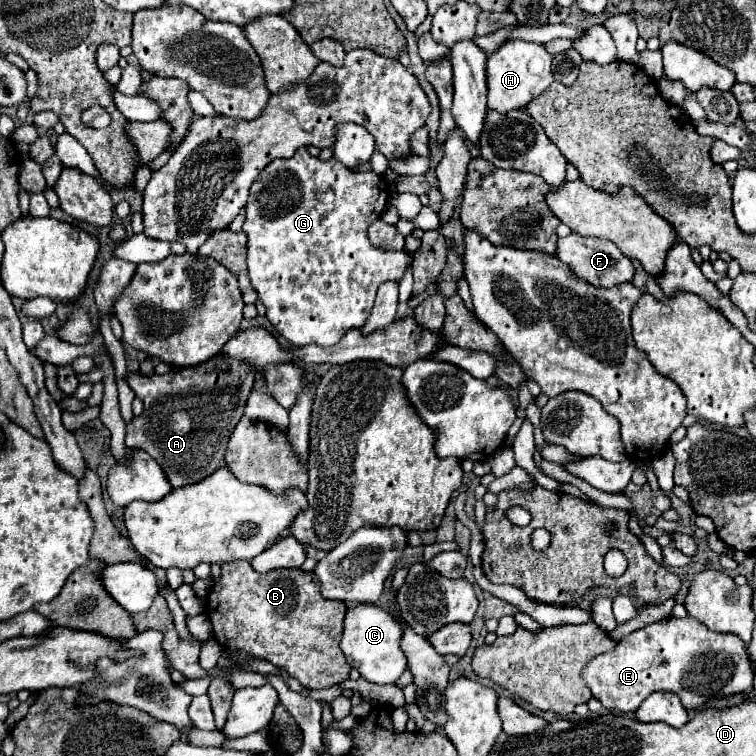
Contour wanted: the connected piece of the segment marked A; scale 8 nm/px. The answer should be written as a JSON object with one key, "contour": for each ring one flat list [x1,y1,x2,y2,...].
{"contour":[[214,359,206,365,188,367,182,373,154,373,152,377,126,375,130,389,144,401,144,413,126,427,126,445,150,453,164,469,172,487,198,483,216,471,224,459,232,429,244,415,256,369,244,361,228,361,228,371,224,371,220,363]]}

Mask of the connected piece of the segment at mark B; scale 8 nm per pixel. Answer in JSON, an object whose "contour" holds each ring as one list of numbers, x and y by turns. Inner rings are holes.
{"contour":[[232,561,222,565,222,579,214,583,206,597,206,617,212,623,214,637,228,651,242,651,250,657,264,659,278,669,286,669,304,689,328,689,348,679,350,665,340,649,340,629,344,627,346,605,320,597,316,577,302,569,274,569,272,573,256,573,248,561]]}

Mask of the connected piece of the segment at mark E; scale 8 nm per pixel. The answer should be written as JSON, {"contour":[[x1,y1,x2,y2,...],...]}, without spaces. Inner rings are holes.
{"contour":[[686,615,682,619,666,617,666,619,660,619,652,625,646,625,642,629,630,633,612,651,594,657,582,677,592,691,592,697,596,697,608,711,614,711,614,713,618,713,618,711,634,713,642,705,642,701,656,691,670,691,670,693,678,695,684,709,692,711,692,709,700,709,708,699,752,691,754,667,752,667,752,663,748,663,746,649,744,649,744,643,740,637,736,637,732,633,710,631,700,621]]}

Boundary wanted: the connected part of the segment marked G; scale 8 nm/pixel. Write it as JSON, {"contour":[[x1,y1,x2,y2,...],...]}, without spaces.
{"contour":[[300,147,290,159,274,159,270,165,264,167,264,171,252,183,250,197,248,197,248,203,246,203,246,221,244,221,244,229,242,229,248,237,246,249,248,249,250,281,252,281,252,287,258,291,258,301,262,301,264,307,266,307,268,321,274,325,278,335,284,337,294,347,306,347,306,345,332,347,332,345,336,345,344,337,346,331,360,329,360,325,364,325,366,317,372,311,378,285,384,283,384,281,400,283,400,279,404,277,406,269,412,263,412,255,408,251,382,251,382,249,374,247,368,239,368,227,370,227,372,221,382,217,382,213,388,207,388,197,390,197,390,193,388,193,388,183,384,181,384,177,380,177,376,173,354,173,354,171,346,169,344,165,340,165,340,161,336,161,334,157,328,159,328,161,322,161,318,157,312,157,306,147]]}

